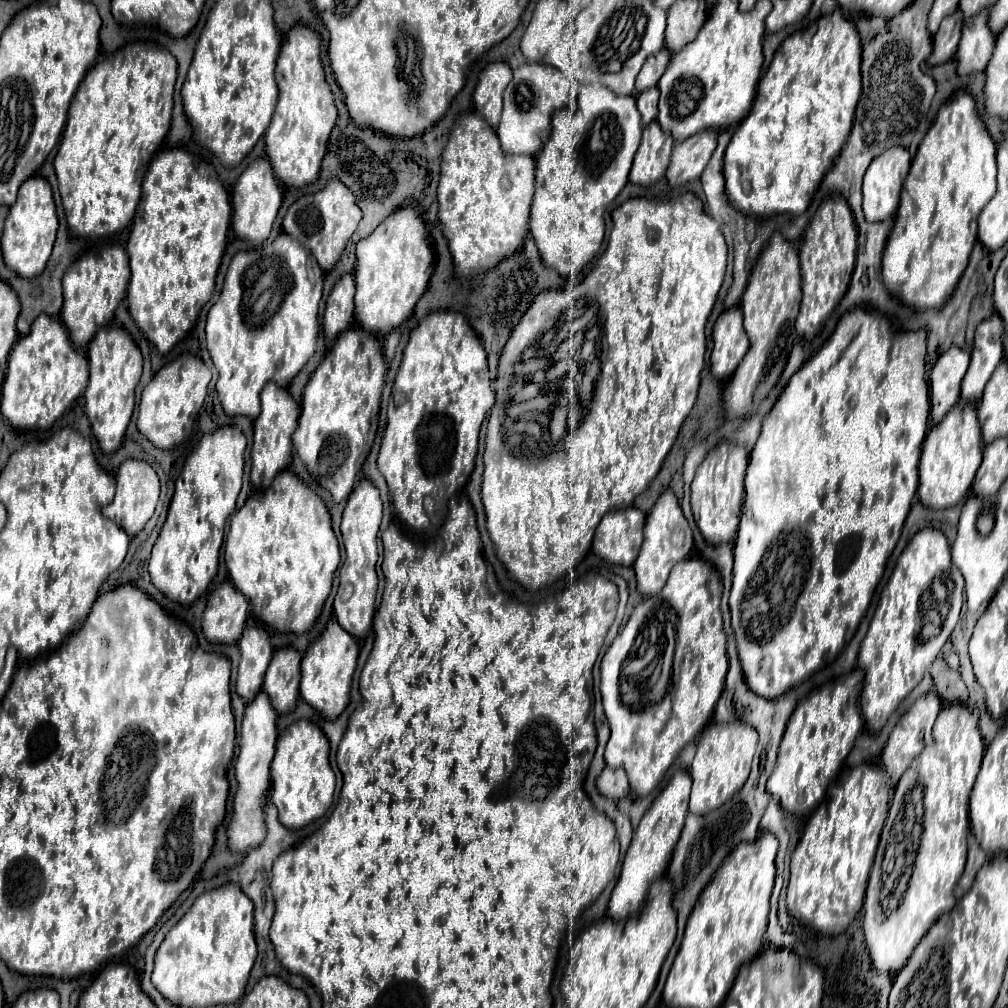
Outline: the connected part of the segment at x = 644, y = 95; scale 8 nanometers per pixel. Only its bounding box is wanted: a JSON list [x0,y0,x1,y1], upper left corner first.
[636,88,658,124]

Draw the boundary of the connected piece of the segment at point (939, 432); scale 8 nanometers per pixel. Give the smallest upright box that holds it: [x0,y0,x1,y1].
[918,402,984,508]

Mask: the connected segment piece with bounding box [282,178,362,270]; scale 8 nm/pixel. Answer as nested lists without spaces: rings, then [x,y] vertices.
[[[330,178],[322,190],[318,190],[316,194],[302,196],[288,208],[282,228],[286,234],[304,244],[316,256],[322,270],[332,270],[334,264],[340,260],[340,254],[346,248],[346,242],[354,234],[360,220],[362,220],[362,210],[358,208],[352,190],[346,188],[344,182]]]

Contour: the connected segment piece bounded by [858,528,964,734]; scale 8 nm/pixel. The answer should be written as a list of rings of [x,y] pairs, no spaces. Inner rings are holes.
[[[924,528],[912,536],[882,590],[858,654],[858,666],[864,670],[860,710],[870,734],[878,734],[896,706],[918,686],[958,622],[964,580],[958,570],[950,572],[950,566],[946,536],[940,530]]]

